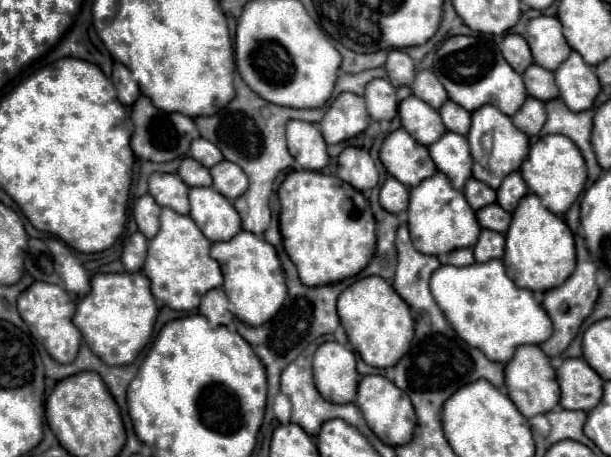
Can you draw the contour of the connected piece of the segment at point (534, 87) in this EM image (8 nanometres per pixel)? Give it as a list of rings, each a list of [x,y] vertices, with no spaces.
[[[537,64],[529,66],[523,72],[523,82],[525,82],[527,94],[541,100],[541,102],[547,102],[547,100],[553,100],[553,98],[559,96],[553,72],[545,70],[545,68],[537,66]]]

